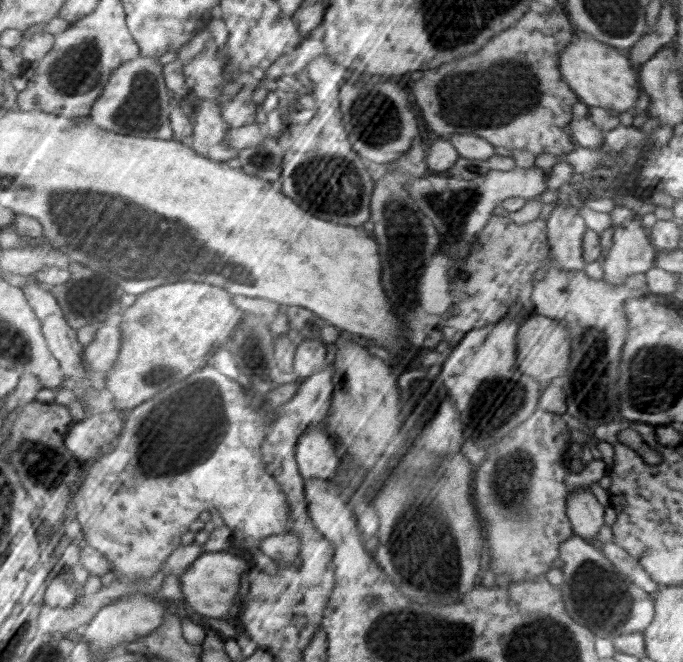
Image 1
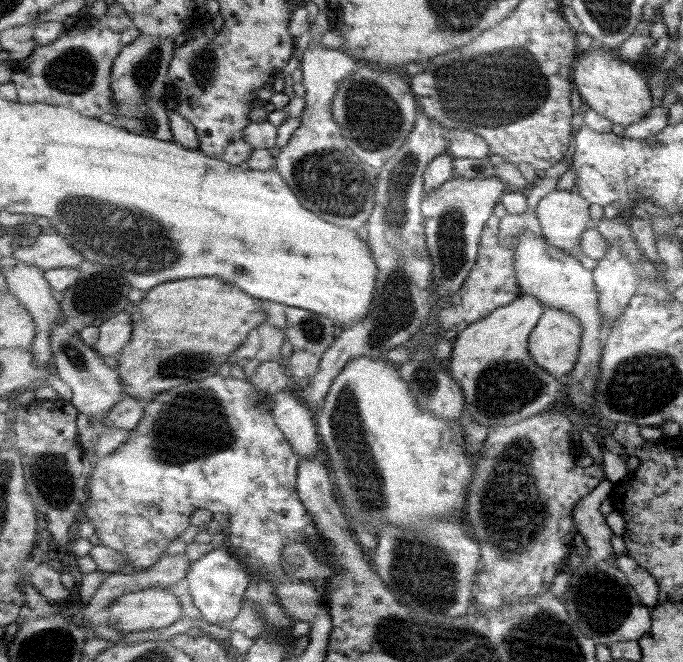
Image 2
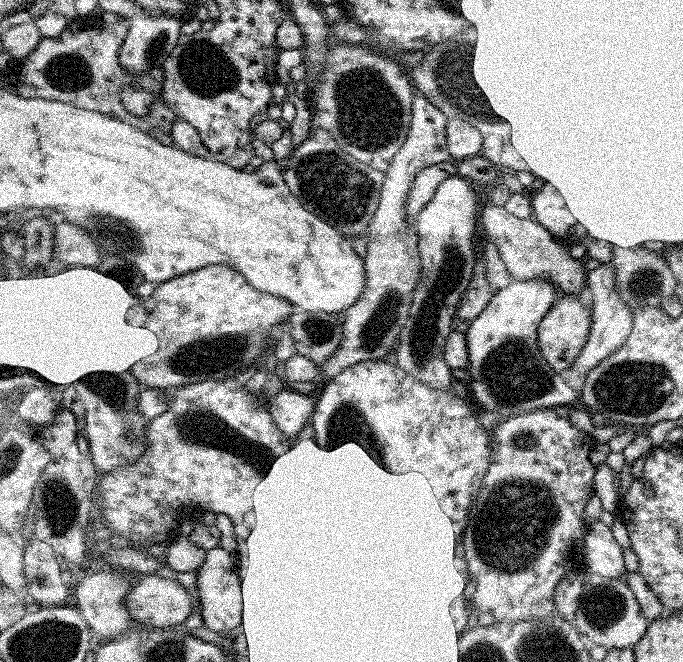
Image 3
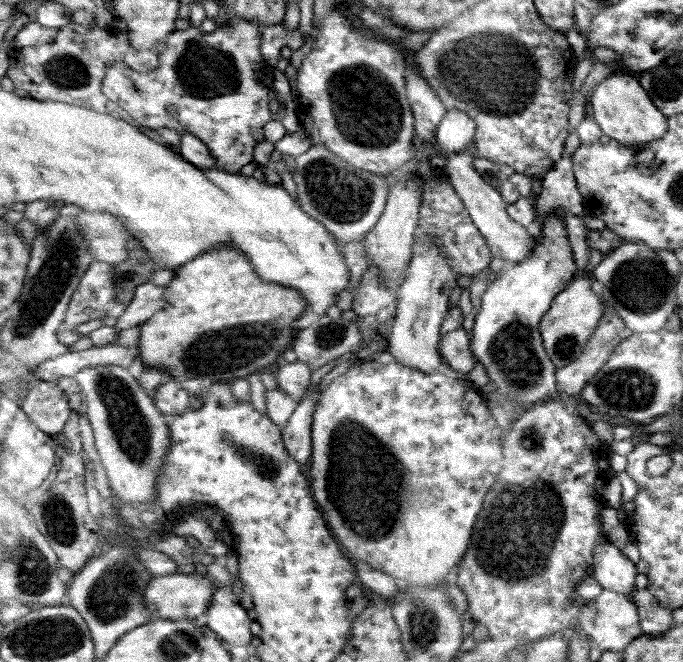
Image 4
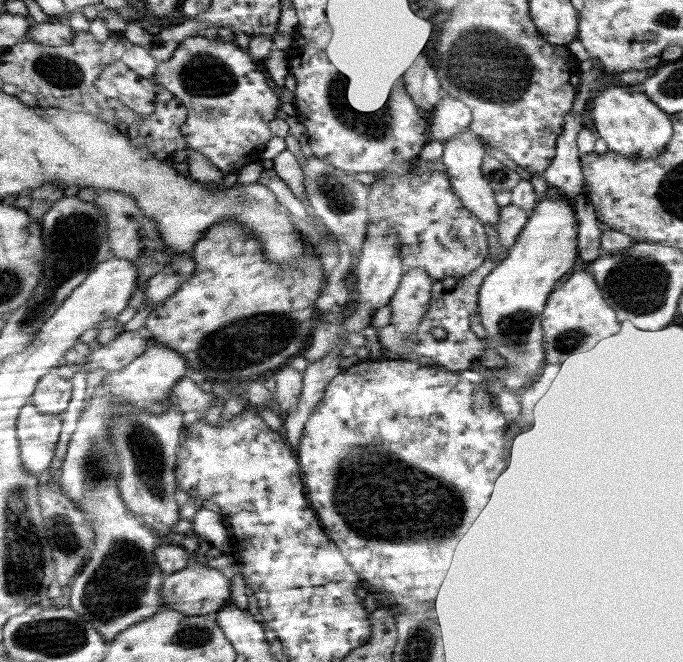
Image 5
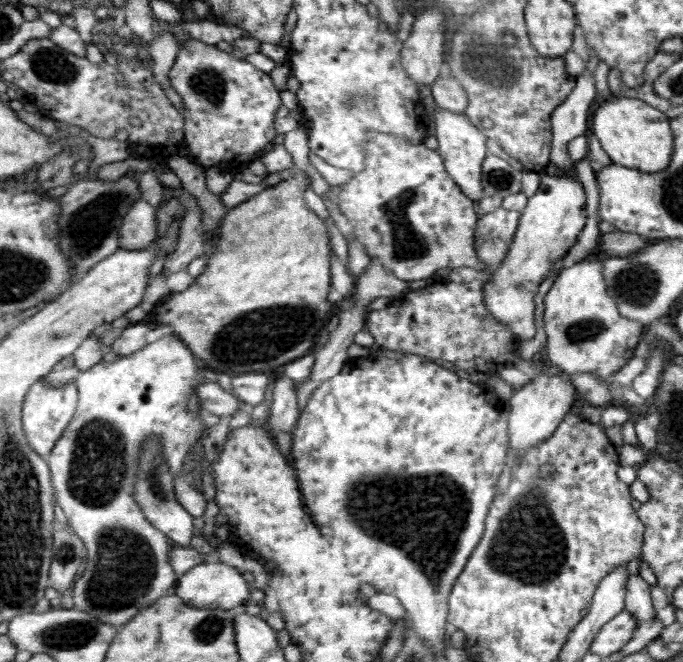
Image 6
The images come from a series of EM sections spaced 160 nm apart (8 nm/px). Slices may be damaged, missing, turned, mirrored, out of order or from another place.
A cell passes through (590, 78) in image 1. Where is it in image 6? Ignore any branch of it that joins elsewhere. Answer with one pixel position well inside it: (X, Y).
(635, 134)

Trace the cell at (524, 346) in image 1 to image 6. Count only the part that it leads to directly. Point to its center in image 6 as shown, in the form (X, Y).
(586, 332)

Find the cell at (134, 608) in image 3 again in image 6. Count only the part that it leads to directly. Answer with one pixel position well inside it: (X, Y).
(217, 586)

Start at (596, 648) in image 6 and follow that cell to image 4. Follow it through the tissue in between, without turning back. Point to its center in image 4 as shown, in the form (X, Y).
(611, 622)

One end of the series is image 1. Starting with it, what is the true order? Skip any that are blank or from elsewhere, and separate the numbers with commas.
1, 2, 3, 4, 5, 6

